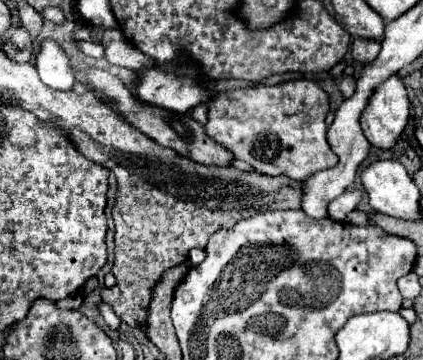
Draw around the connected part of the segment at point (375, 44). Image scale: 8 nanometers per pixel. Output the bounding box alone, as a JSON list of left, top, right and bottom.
[351,38,381,64]

